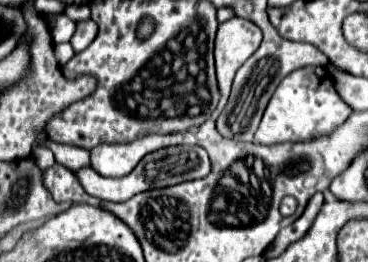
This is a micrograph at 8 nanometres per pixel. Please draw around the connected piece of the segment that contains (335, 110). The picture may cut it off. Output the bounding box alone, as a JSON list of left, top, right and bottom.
[255,68,351,144]

